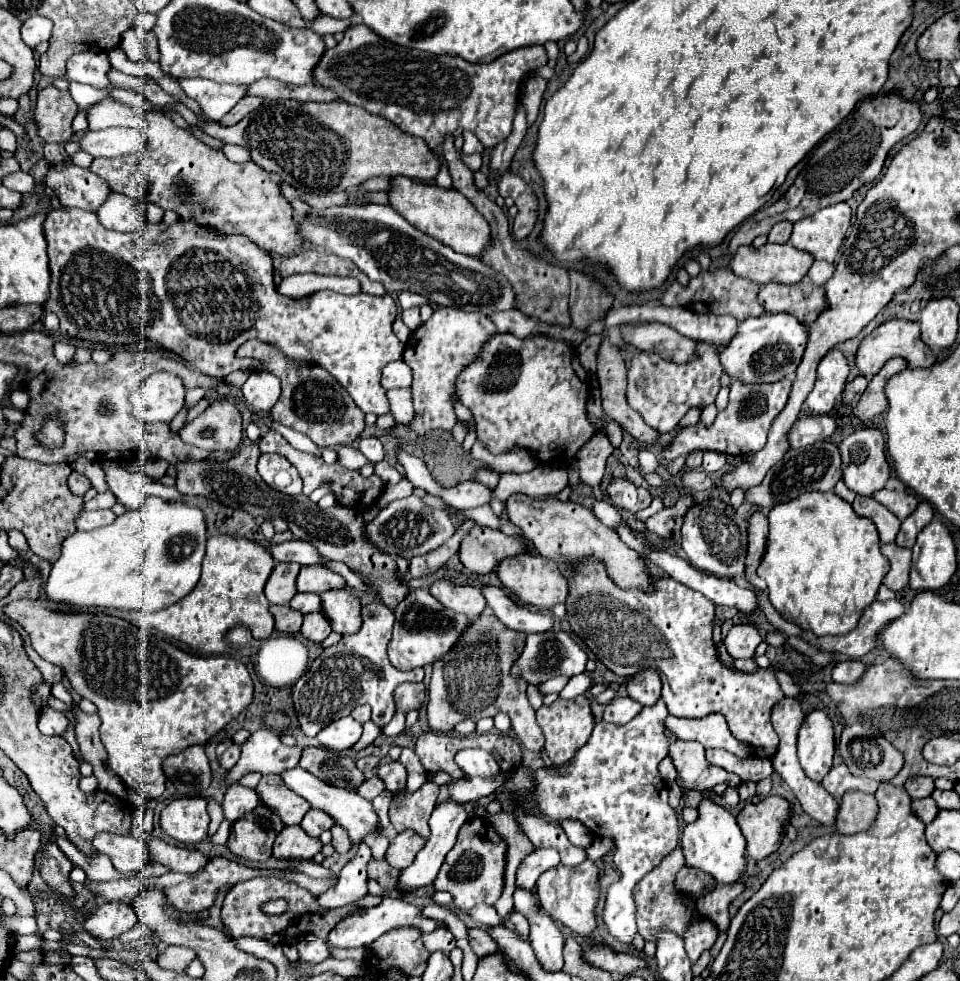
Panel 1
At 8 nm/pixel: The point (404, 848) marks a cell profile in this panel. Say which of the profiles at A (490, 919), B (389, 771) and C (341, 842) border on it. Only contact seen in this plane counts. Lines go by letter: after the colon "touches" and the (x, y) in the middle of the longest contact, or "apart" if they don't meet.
A: apart
B: apart
C: apart

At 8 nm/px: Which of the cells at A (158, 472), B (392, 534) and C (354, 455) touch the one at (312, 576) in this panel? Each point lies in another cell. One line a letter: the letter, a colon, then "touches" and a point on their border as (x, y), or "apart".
A: apart
B: apart
C: apart

